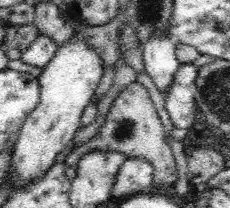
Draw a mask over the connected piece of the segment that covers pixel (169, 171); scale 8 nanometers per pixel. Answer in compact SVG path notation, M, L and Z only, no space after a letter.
M132 82L130 85L126 85L118 93L118 97L114 99L112 108L109 110L99 132L84 145L72 149L63 159L63 162L68 166L76 165L81 155L85 151L90 150L118 151L118 153L124 153L128 159L139 157L149 161L153 167L153 181L155 184L165 184L172 187L177 180L174 155L170 145L168 145L162 121L150 98L150 94L148 94L148 90L139 82Z

